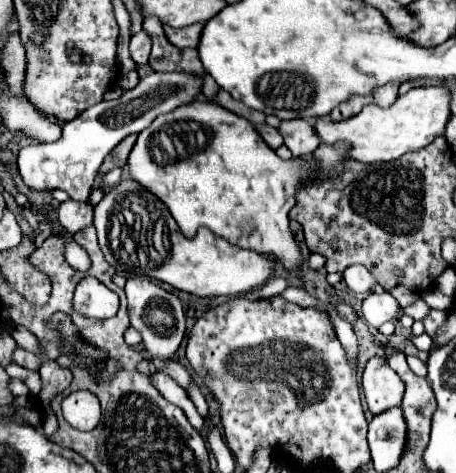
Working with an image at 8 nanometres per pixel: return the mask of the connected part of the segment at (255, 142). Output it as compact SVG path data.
M193 101L177 107L167 115L159 115L151 127L139 133L137 143L129 155L129 175L145 189L155 193L175 217L185 237L193 237L201 225L209 227L215 235L225 237L243 249L255 249L257 253L275 255L285 271L299 271L303 257L301 249L289 229L289 211L295 205L295 195L303 183L321 183L327 177L337 177L343 165L351 159L347 143L321 143L311 155L293 157L283 161L257 133L255 125L247 119L227 111L213 101Z

